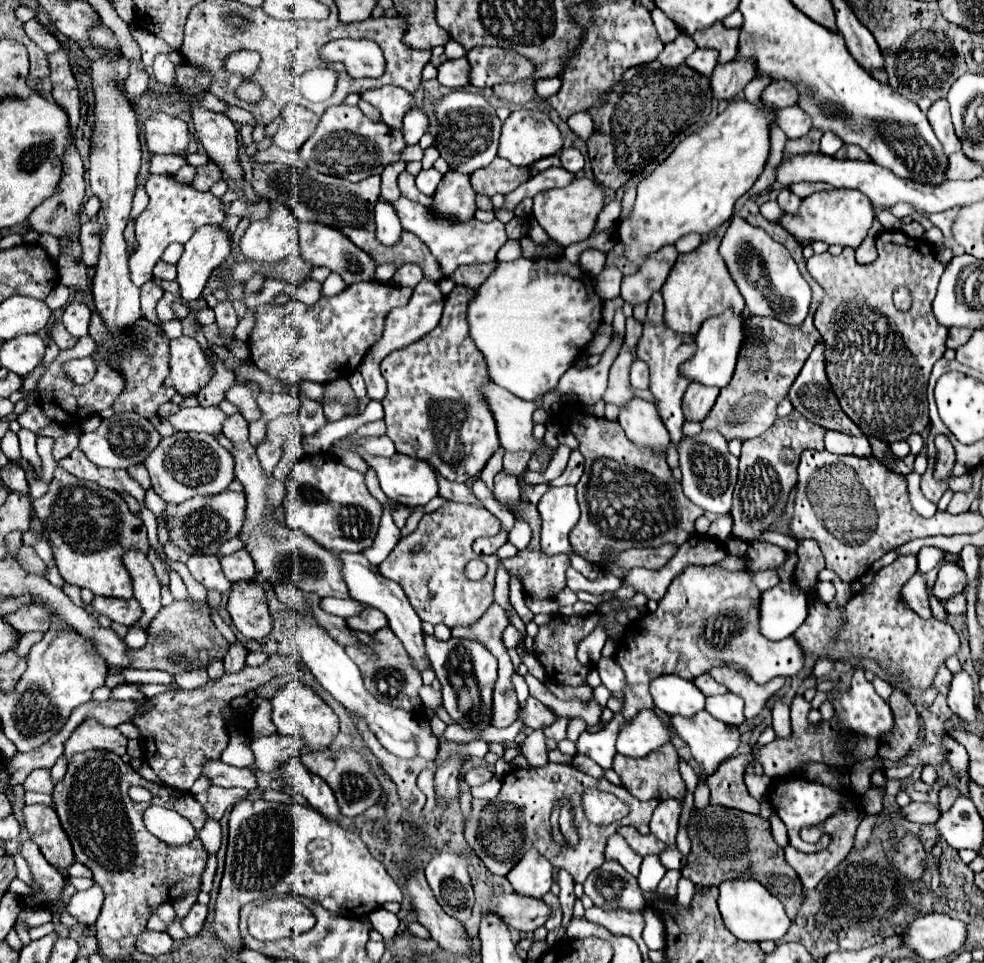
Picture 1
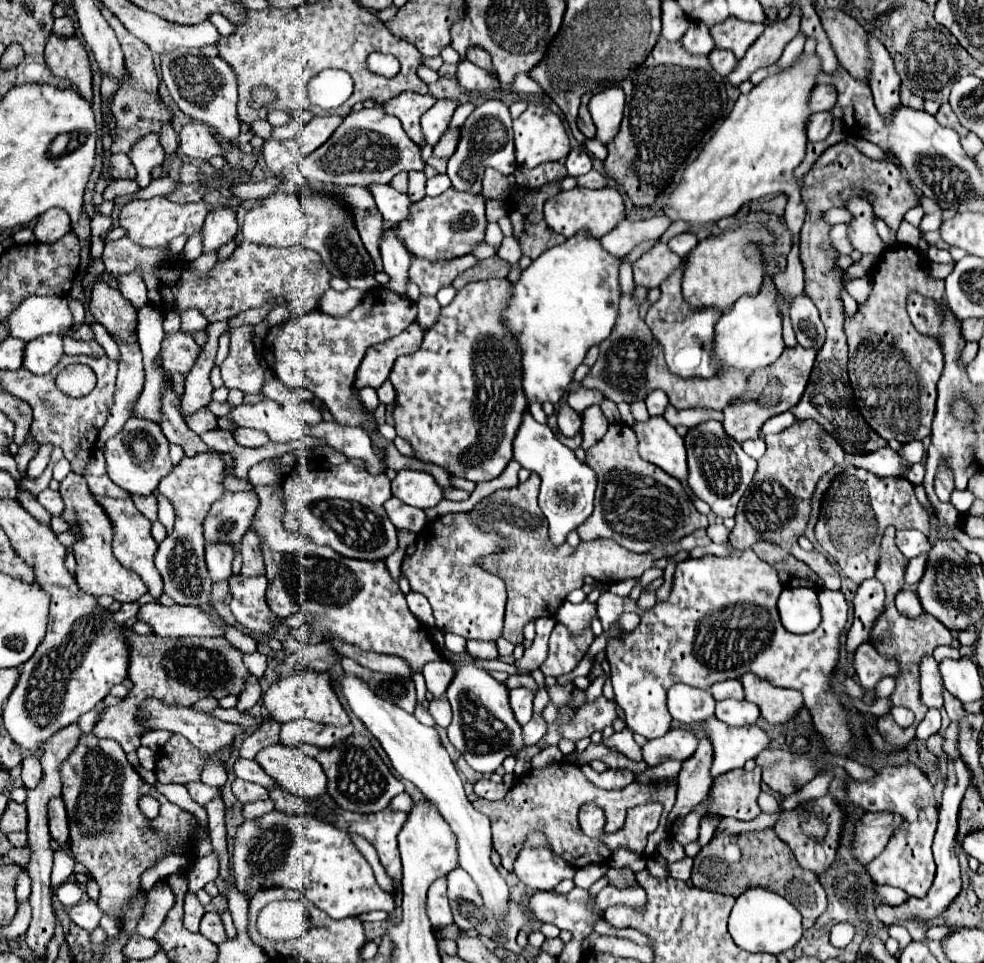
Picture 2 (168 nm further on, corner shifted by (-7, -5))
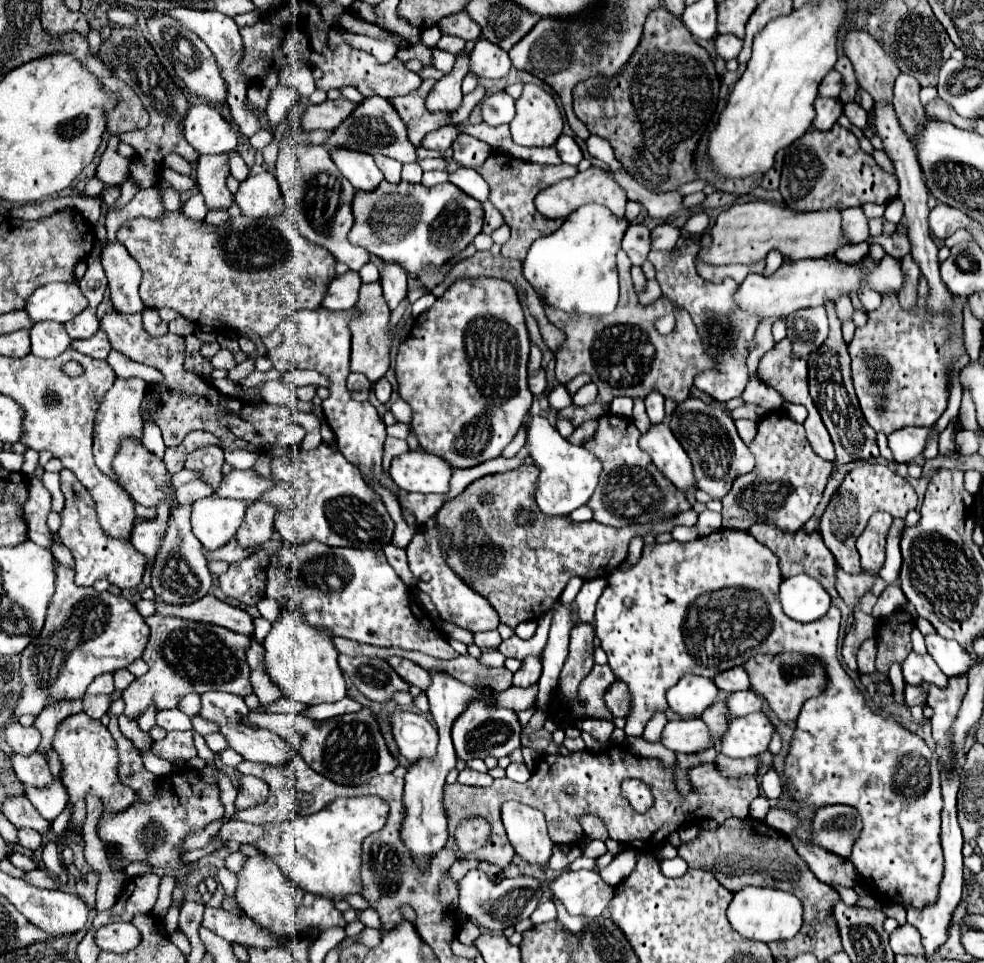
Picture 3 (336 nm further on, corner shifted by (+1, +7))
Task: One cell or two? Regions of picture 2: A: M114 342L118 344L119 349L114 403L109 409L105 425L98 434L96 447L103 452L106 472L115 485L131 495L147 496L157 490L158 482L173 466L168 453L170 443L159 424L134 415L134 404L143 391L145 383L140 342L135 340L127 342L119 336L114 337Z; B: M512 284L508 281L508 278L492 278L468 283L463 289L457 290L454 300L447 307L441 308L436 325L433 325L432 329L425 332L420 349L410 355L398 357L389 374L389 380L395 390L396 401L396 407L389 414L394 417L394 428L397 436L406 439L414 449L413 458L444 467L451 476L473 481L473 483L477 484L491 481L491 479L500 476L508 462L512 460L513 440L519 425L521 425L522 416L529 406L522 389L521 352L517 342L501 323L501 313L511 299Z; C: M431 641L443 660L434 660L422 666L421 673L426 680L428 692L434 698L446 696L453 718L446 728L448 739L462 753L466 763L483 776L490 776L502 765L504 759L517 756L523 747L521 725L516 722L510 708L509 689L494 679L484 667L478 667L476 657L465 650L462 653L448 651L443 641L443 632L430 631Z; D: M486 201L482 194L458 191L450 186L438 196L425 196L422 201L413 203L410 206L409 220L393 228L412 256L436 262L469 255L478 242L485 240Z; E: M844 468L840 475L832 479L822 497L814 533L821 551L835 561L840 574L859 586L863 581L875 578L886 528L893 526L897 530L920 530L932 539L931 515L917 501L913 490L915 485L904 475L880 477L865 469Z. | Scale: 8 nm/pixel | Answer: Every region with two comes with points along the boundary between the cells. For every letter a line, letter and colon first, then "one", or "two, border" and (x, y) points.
A: two, border (133, 414), (120, 430), (104, 444), (102, 451)
B: one
C: two, border (443, 660), (447, 660), (454, 667), (454, 674), (447, 685), (445, 695)
D: one
E: one

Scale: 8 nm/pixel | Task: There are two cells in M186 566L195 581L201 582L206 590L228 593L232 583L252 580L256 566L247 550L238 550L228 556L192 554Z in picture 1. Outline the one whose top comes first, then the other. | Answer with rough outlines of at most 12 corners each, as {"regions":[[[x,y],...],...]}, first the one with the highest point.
{"regions":[[[247,550],[219,556],[232,583],[252,580],[256,566]],[[192,554],[186,562],[195,581],[222,594],[232,582],[218,555]]]}

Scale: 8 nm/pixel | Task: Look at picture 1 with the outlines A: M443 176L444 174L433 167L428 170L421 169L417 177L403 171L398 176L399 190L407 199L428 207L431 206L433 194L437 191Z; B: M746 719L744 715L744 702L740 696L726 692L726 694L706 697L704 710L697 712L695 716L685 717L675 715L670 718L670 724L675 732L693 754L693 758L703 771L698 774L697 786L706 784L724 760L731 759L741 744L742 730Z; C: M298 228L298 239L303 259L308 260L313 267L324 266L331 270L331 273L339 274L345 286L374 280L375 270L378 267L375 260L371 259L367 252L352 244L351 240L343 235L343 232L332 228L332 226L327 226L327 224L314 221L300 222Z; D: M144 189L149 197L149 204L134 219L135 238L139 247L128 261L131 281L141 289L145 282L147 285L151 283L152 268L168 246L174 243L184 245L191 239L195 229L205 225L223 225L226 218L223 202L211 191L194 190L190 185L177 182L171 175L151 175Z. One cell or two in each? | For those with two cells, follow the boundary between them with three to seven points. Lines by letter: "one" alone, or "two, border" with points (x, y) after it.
A: two, border (416, 177), (415, 186), (421, 192), (432, 196)
B: two, border (704, 710), (718, 719), (727, 723), (733, 723), (740, 728)
C: one
D: one

